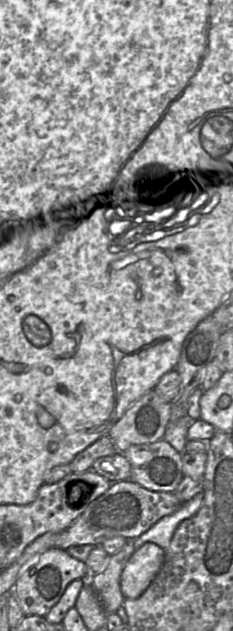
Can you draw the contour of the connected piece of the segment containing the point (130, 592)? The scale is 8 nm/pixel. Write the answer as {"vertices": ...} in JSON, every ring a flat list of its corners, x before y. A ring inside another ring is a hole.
{"vertices":[[145,543,135,550,122,570,120,589,125,599,140,597,165,561,165,551,154,543]]}

